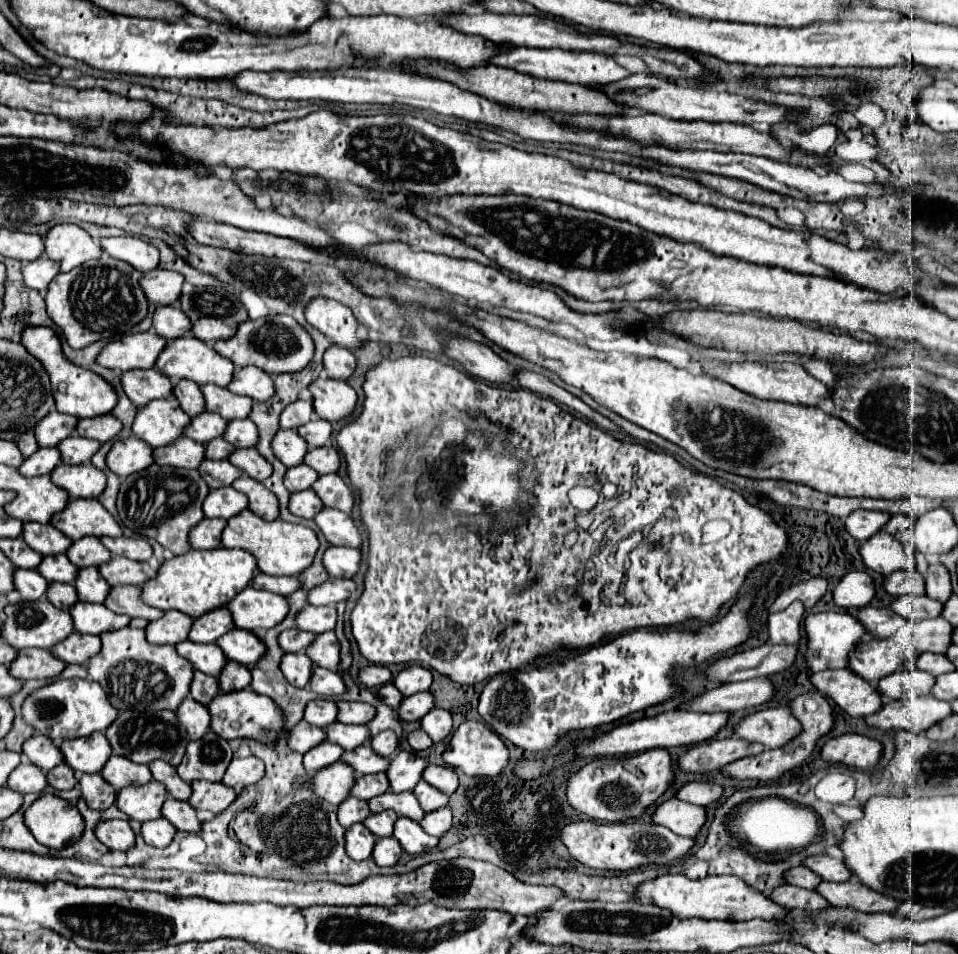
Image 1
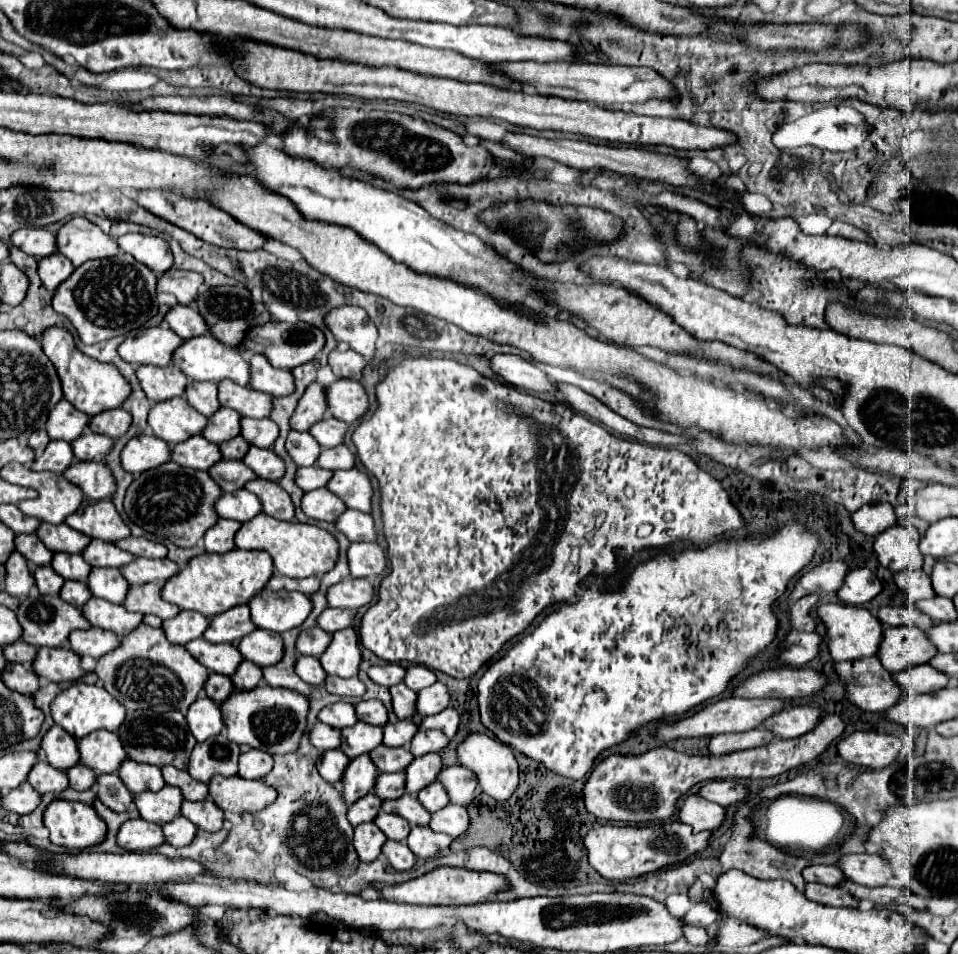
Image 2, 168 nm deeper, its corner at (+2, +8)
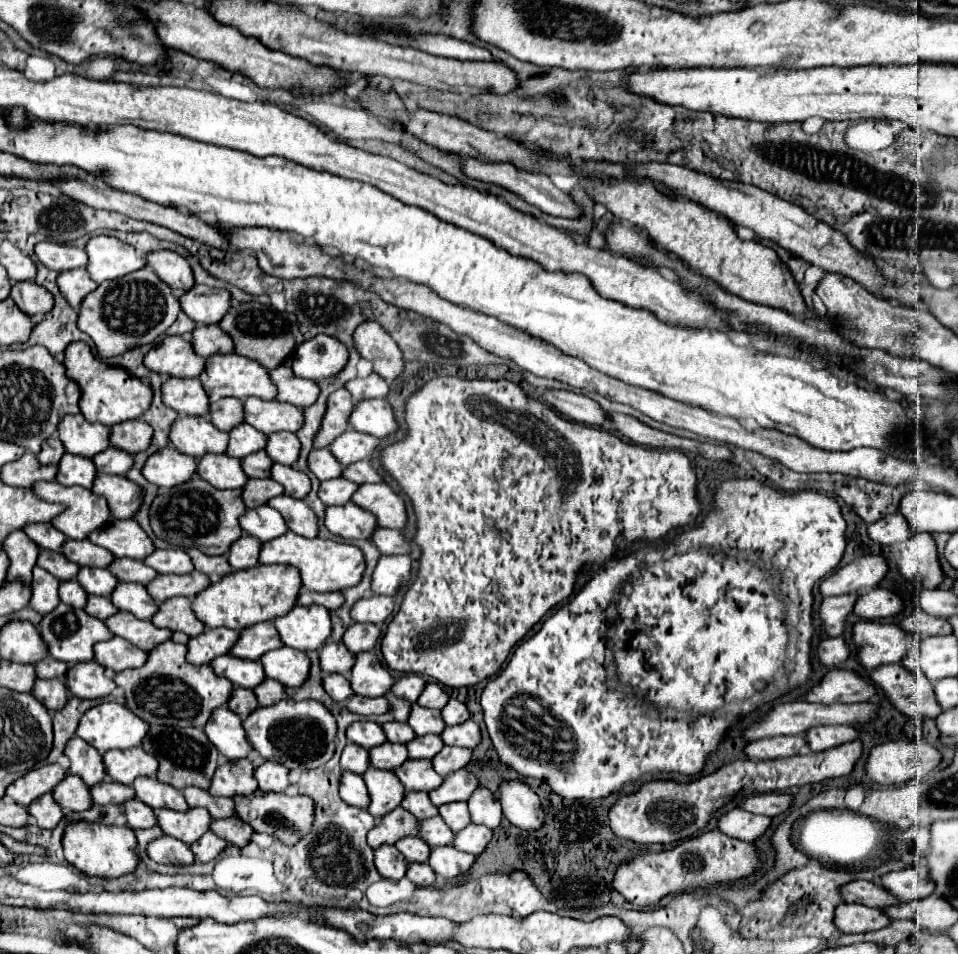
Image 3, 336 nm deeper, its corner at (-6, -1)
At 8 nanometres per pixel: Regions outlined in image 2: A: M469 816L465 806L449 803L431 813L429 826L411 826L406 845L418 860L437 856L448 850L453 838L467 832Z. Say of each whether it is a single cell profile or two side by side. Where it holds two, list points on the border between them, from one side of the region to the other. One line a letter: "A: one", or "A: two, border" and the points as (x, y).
A: two, border (428, 826), (433, 830), (447, 833), (453, 837)

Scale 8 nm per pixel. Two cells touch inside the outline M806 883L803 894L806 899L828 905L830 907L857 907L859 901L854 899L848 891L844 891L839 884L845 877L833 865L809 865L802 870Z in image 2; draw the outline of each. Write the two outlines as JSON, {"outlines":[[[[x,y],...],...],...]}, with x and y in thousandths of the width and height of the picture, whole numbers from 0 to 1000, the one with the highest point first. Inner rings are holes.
{"outlines":[[[[844,907],[836,916],[840,926],[876,929],[882,922],[879,913],[870,907]]],[[[841,926],[838,937],[841,942],[866,951],[895,951],[897,944],[876,929]]]]}

